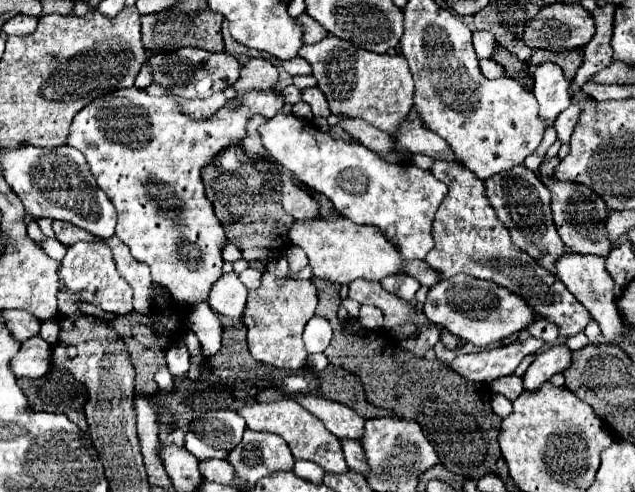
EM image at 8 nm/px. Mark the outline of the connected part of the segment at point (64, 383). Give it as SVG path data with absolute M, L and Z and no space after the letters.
M54 361L50 363L50 371L40 379L20 379L20 387L34 411L64 413L82 431L88 429L84 415L88 389L66 371L60 371Z

